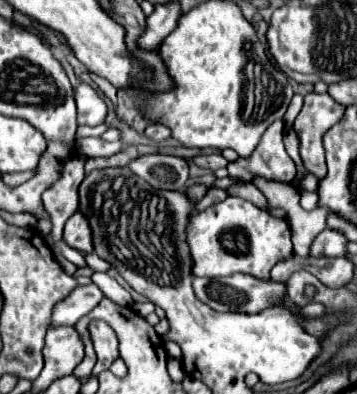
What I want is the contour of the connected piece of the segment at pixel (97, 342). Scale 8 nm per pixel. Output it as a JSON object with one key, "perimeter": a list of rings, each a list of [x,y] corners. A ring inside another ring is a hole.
{"perimeter":[[[93,320],[89,332],[91,332],[93,348],[95,348],[95,354],[97,354],[97,364],[95,364],[93,372],[99,374],[99,372],[109,370],[109,366],[119,358],[117,336],[107,324],[103,324],[103,320]]]}

